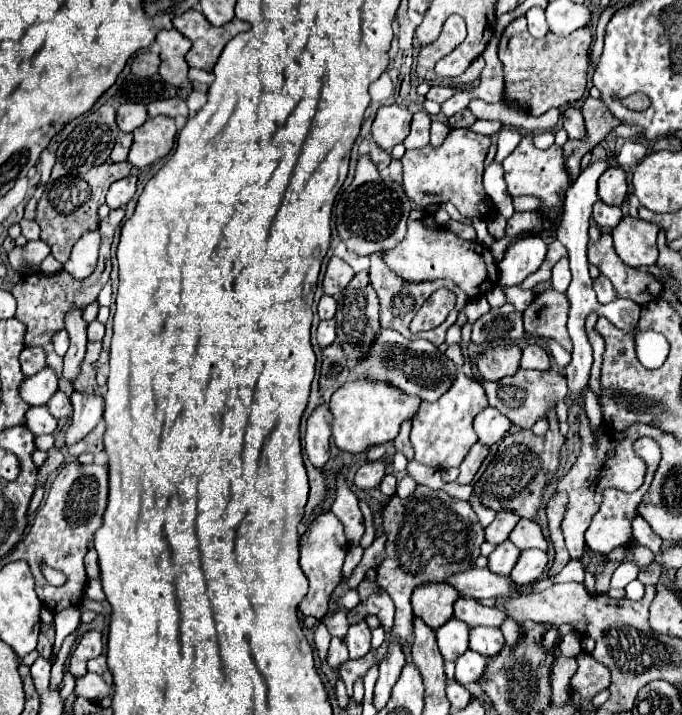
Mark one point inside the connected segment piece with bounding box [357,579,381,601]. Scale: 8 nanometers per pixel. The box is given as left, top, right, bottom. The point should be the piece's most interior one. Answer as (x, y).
(367, 586)

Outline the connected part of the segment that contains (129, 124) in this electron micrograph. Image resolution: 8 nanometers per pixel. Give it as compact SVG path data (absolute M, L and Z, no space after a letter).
M123 103L117 109L117 127L123 133L133 133L147 121L147 109L141 103Z

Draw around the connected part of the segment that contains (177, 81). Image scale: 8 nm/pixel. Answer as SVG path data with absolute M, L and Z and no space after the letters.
M177 29L161 31L155 41L161 47L161 67L159 67L159 75L167 83L179 87L187 79L189 65L185 61L185 55L191 49L191 41L187 37L183 37Z

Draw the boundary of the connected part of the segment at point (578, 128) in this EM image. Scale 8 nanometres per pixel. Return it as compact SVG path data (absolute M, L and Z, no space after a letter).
M567 107L563 113L563 129L567 131L569 139L585 139L585 121L579 109Z

